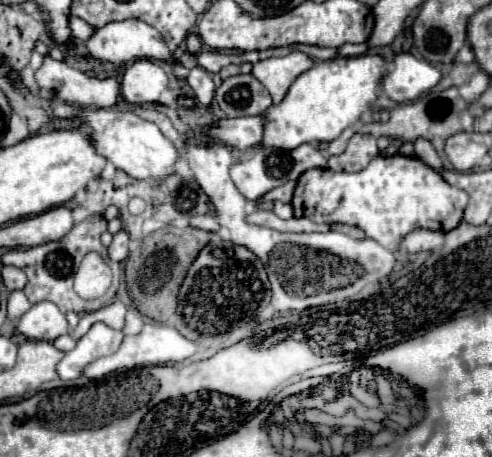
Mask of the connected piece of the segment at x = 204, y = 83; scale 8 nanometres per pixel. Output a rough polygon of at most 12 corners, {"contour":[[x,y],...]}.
{"contour":[[203,67],[187,77],[199,103],[211,111],[215,83]]}

